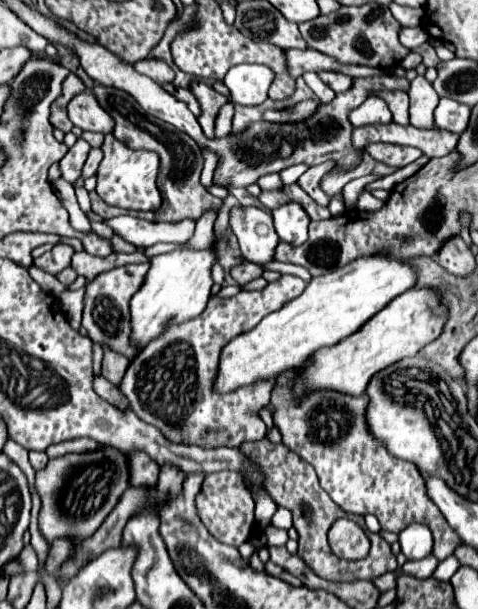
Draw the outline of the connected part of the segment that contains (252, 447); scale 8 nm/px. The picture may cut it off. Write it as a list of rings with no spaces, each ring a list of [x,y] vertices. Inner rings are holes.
[[[267,438],[257,440],[257,442],[245,442],[245,444],[241,444],[241,450],[249,458],[259,462],[261,470],[267,476],[265,488],[271,494],[271,498],[277,502],[277,506],[285,506],[291,510],[293,526],[299,532],[299,556],[313,568],[313,572],[317,576],[327,578],[327,580],[353,582],[353,580],[373,580],[373,578],[397,568],[397,562],[395,562],[395,556],[393,556],[389,544],[379,534],[373,534],[373,532],[369,532],[371,552],[363,560],[349,562],[349,560],[337,558],[331,552],[331,548],[327,544],[327,530],[337,518],[345,518],[349,514],[343,512],[337,504],[333,504],[333,500],[321,490],[317,474],[315,474],[313,466],[309,466],[309,462],[305,462],[303,458],[297,458],[297,454],[293,454],[285,444],[273,444]]]

